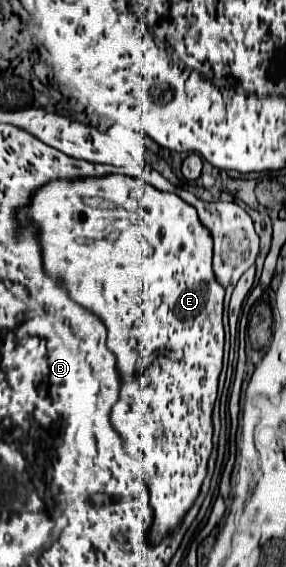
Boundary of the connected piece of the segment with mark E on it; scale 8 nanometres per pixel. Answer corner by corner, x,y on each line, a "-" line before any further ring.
117,174
115,176
103,176
103,178
91,178
91,180
85,178
85,180
55,180
55,182
49,182
35,192
31,204
27,208
23,208
19,212
19,216
31,218
39,228
39,240
41,240
41,246
43,246
45,270
69,288
69,296
73,300
77,300
81,306
85,306
87,310
97,314
103,320
103,324
107,326
107,332
109,332
107,346
117,356
117,368
119,368
121,378
123,378
119,402
113,406
113,412
111,412
111,424
115,426
117,432
121,432
125,450
133,458
143,462
143,474
147,478
149,492
151,492
151,506
155,510
155,522
153,522
153,530
149,534
149,540
159,542
163,536
167,536
171,530
175,530
181,524
185,512
193,506
193,502
199,494
199,488
201,488
207,476
208,460
213,449
211,412
213,412
217,399
218,380
223,367
225,333
222,318
225,290
223,290
223,286
217,284
213,270
211,270
211,258
213,258
211,234
205,226
201,226
195,208
189,206
187,202
183,202
179,196
169,194
169,192
159,192
153,186
147,186
137,178
117,176

